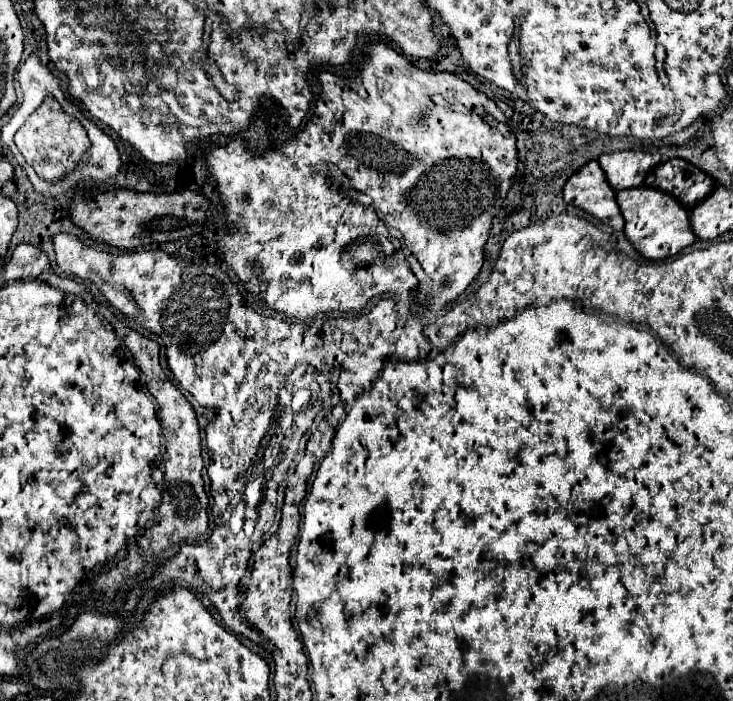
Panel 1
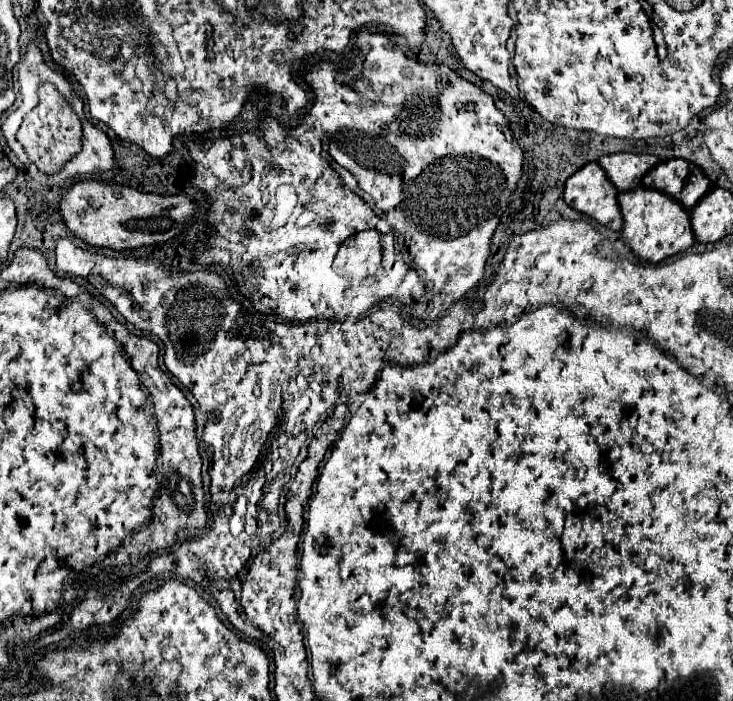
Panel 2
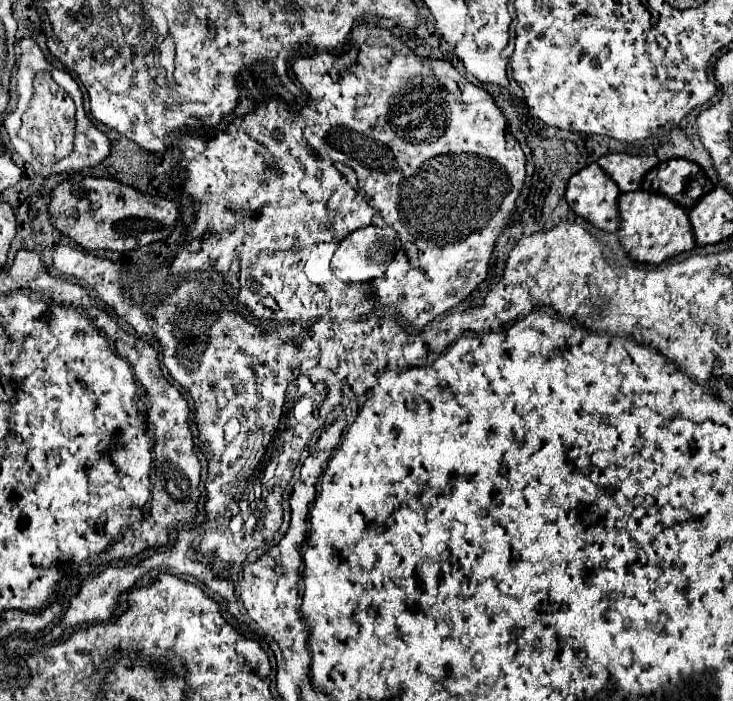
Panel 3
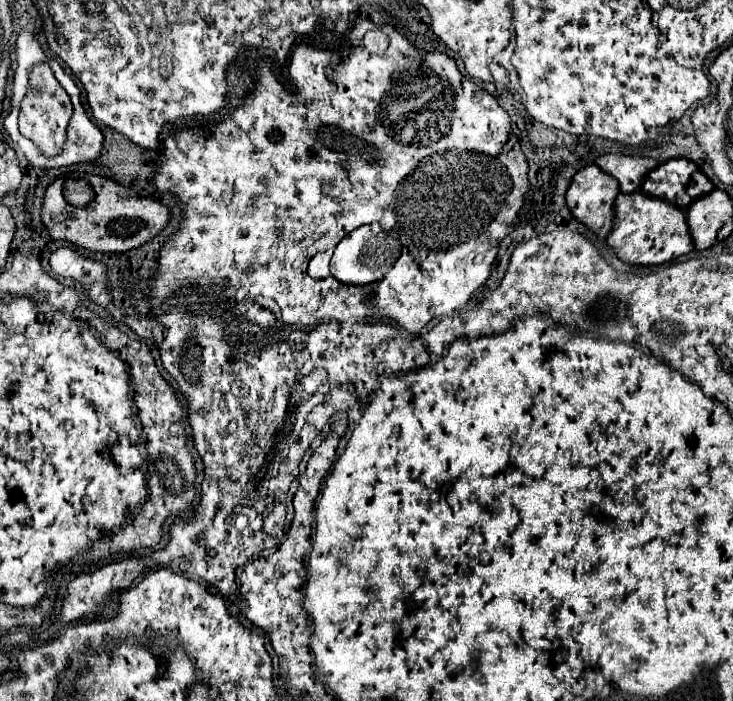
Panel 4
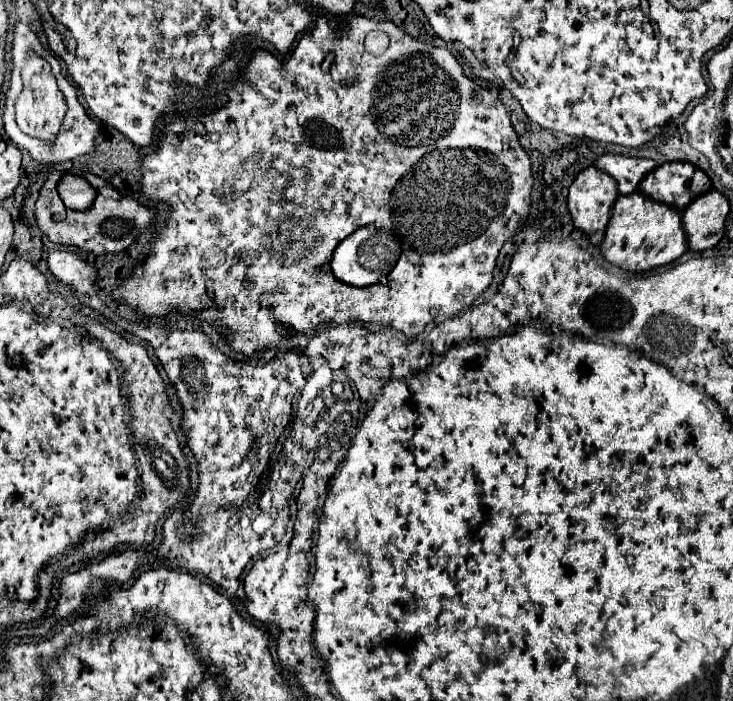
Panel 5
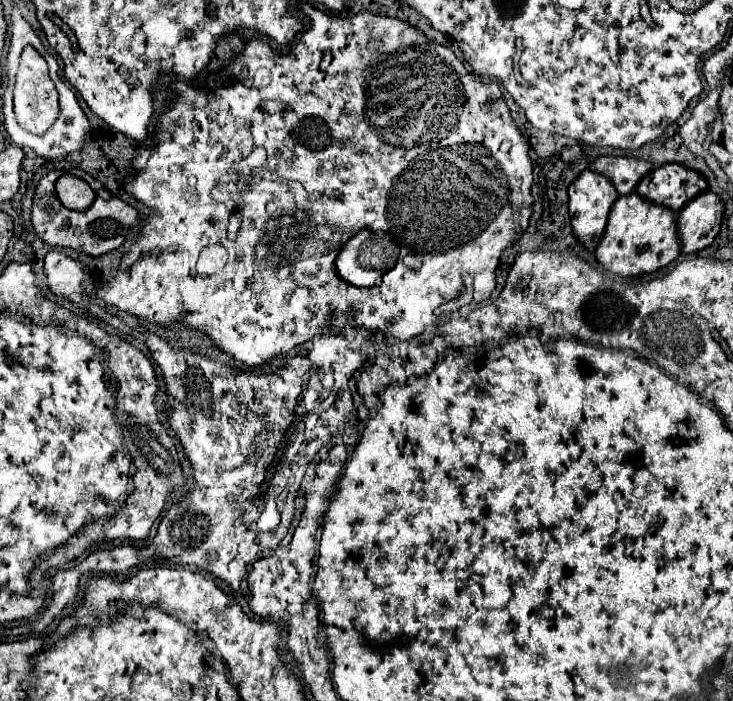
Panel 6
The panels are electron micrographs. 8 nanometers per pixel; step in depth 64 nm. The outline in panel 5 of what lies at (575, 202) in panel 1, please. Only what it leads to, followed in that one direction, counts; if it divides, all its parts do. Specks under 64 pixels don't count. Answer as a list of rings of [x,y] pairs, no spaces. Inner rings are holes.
[[[588,166],[586,170],[582,170],[576,180],[570,186],[570,194],[568,194],[568,210],[572,214],[572,222],[576,228],[580,228],[582,232],[586,232],[590,236],[592,244],[600,244],[604,234],[606,234],[606,226],[610,222],[610,212],[612,206],[618,198],[618,184],[612,176],[608,176],[606,172]]]

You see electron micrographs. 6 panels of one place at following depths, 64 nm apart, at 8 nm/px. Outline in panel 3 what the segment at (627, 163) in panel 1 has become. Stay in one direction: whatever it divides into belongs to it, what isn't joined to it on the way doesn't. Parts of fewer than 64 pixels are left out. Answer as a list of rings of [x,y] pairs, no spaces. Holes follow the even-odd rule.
[[[606,154],[598,160],[598,164],[618,184],[620,192],[632,192],[640,188],[644,174],[658,164],[658,158],[632,154]]]

